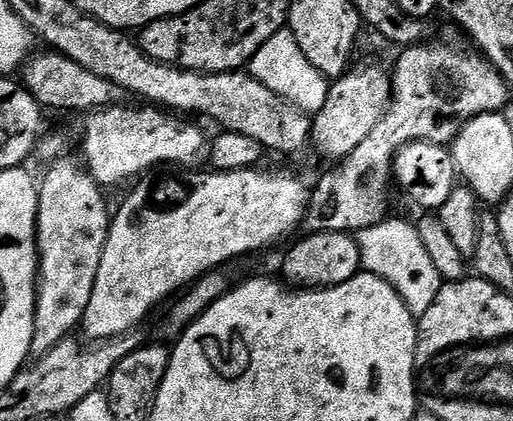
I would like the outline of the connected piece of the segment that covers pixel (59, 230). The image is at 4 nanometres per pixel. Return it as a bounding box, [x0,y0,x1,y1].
[32,158,110,356]

